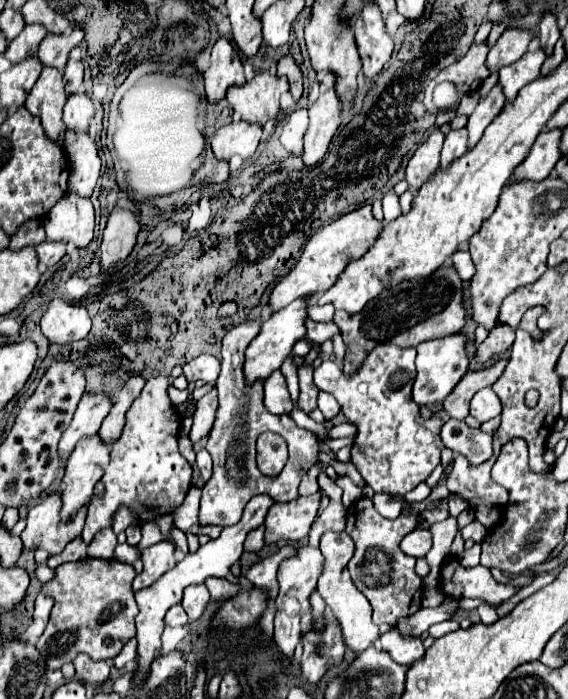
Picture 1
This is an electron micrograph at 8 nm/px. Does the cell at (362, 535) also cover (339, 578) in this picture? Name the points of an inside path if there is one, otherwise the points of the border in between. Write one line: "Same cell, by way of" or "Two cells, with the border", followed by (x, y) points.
Two cells, with the border (346, 532), (354, 541), (354, 555), (348, 562), (346, 570), (350, 573), (355, 587), (369, 600), (372, 607), (373, 623), (379, 626)

